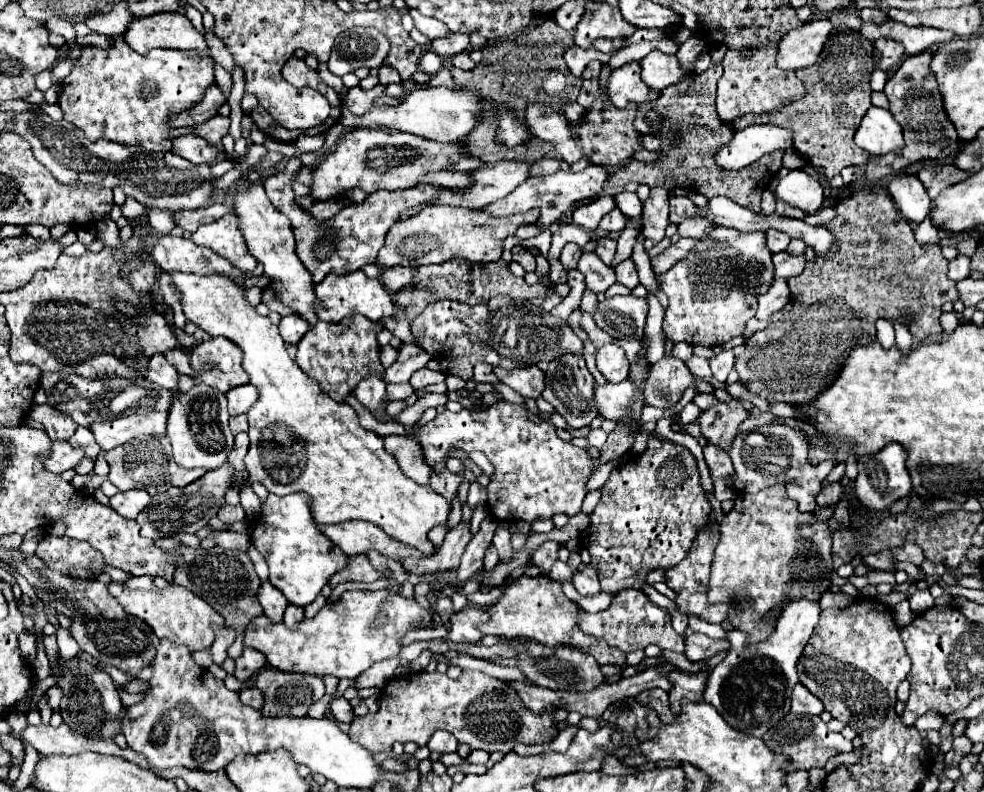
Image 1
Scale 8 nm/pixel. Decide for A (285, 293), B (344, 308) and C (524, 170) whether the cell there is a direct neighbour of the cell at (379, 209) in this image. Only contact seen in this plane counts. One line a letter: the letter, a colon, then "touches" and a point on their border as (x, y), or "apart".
A: touches (275, 207)
B: touches (337, 275)
C: touches (447, 191)

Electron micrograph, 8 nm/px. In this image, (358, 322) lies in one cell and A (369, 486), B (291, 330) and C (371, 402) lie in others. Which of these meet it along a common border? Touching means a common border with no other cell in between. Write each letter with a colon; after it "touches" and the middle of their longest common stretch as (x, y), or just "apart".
A: touches (316, 384)
B: touches (302, 336)
C: touches (367, 377)

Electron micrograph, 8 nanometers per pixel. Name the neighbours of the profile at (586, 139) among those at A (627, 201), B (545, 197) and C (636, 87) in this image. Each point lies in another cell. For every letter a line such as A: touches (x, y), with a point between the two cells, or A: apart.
A: apart
B: touches (600, 165)
C: touches (623, 108)

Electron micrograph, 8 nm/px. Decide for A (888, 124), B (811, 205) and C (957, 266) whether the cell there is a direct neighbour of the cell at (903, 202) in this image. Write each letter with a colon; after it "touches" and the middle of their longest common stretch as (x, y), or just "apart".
A: apart
B: apart
C: apart

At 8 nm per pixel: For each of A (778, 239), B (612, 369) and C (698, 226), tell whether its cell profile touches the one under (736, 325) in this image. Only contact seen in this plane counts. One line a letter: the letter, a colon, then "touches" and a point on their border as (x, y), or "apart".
A: touches (766, 244)
B: apart
C: touches (710, 234)

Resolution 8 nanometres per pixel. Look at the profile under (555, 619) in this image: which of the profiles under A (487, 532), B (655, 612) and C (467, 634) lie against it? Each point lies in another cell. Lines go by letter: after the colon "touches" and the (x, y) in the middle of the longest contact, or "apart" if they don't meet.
A: apart
B: touches (598, 637)
C: touches (485, 621)

